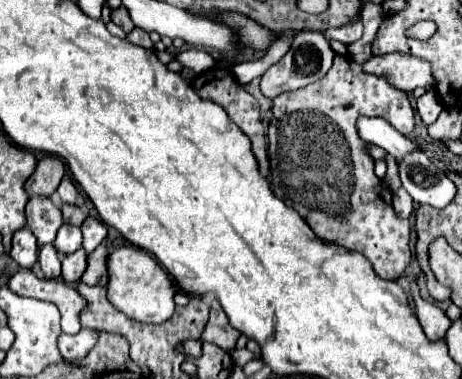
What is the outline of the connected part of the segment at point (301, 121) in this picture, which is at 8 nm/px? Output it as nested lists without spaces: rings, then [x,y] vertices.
[[[337,55],[335,61],[333,61],[333,67],[331,71],[319,79],[317,83],[309,85],[309,87],[303,87],[301,91],[291,91],[291,97],[275,97],[273,101],[273,119],[269,123],[269,133],[267,133],[267,139],[269,139],[269,161],[271,161],[271,185],[273,185],[273,193],[283,201],[287,203],[289,207],[293,207],[307,223],[309,227],[323,239],[323,241],[329,241],[329,243],[335,243],[335,245],[341,245],[341,247],[349,247],[351,251],[359,251],[361,255],[365,255],[369,259],[369,263],[373,265],[373,271],[381,277],[381,279],[393,279],[393,277],[399,277],[405,267],[409,265],[411,261],[411,251],[409,251],[409,235],[411,235],[411,225],[407,219],[399,219],[393,211],[393,205],[391,205],[391,191],[383,185],[383,181],[373,173],[373,159],[367,155],[365,151],[365,143],[363,139],[359,139],[359,135],[355,135],[355,119],[361,117],[361,115],[367,115],[367,117],[383,117],[387,119],[399,133],[403,135],[409,135],[413,131],[413,109],[409,105],[409,99],[407,99],[407,93],[395,89],[393,85],[387,83],[385,77],[375,77],[375,75],[369,75],[369,73],[363,73],[361,71],[361,65],[355,63],[351,57],[341,57]]]

